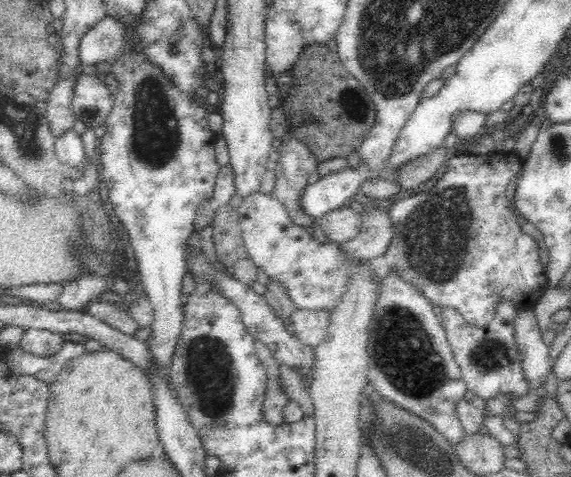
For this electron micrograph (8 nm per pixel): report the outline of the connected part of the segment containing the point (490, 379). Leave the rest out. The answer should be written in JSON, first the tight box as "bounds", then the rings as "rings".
{"bounds":[437,301,530,401],"rings":[[[505,301],[496,306],[494,319],[488,326],[482,328],[469,328],[463,316],[452,308],[444,308],[442,312],[437,313],[440,324],[445,328],[447,341],[453,350],[454,360],[460,367],[466,388],[484,400],[505,395],[512,401],[526,396],[530,389],[522,370],[521,356],[515,341],[516,308],[513,304],[512,301]]]}

